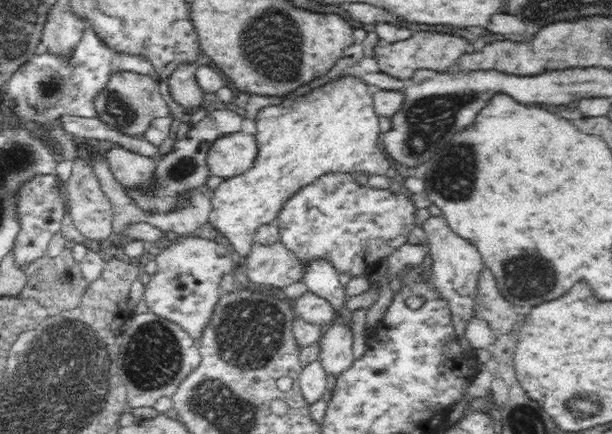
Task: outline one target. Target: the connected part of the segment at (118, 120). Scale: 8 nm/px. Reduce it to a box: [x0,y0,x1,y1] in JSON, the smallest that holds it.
[95,72,169,139]

